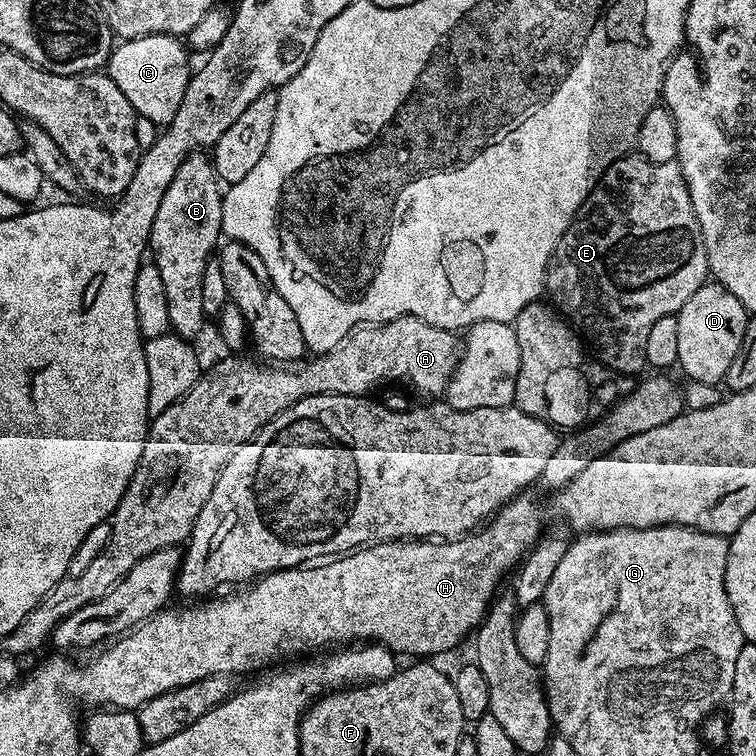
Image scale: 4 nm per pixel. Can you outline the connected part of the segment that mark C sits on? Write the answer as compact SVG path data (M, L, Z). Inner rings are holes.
M143 36L117 43L108 58L106 74L130 98L137 116L150 118L158 126L169 124L178 114L182 94L186 94L190 67L187 47L175 36Z

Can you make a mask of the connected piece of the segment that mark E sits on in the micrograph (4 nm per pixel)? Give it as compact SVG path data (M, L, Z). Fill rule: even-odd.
M629 154L619 156L600 175L600 181L590 190L586 202L582 202L582 206L578 210L576 217L570 222L566 234L562 234L558 246L552 251L552 256L548 260L546 296L558 309L559 315L566 318L573 329L583 337L587 347L598 357L599 363L606 368L612 369L617 374L623 374L632 378L635 377L635 372L642 371L648 364L648 359L646 358L646 337L650 334L650 329L654 326L654 322L658 322L658 318L675 316L677 312L680 312L682 306L686 306L686 302L690 302L694 290L701 288L709 279L709 276L708 251L704 245L702 230L698 226L698 218L694 214L694 206L690 202L690 190L686 186L686 178L682 174L679 163L676 160L671 160L670 162L650 162L650 158L645 156Z

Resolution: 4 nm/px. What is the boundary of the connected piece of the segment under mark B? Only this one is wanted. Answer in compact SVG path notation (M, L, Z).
M197 150L178 166L178 174L166 186L154 226L148 235L151 263L156 265L166 289L166 311L170 314L169 329L175 335L193 338L204 328L206 317L202 310L202 274L213 259L222 240L222 184L212 165L209 153Z

